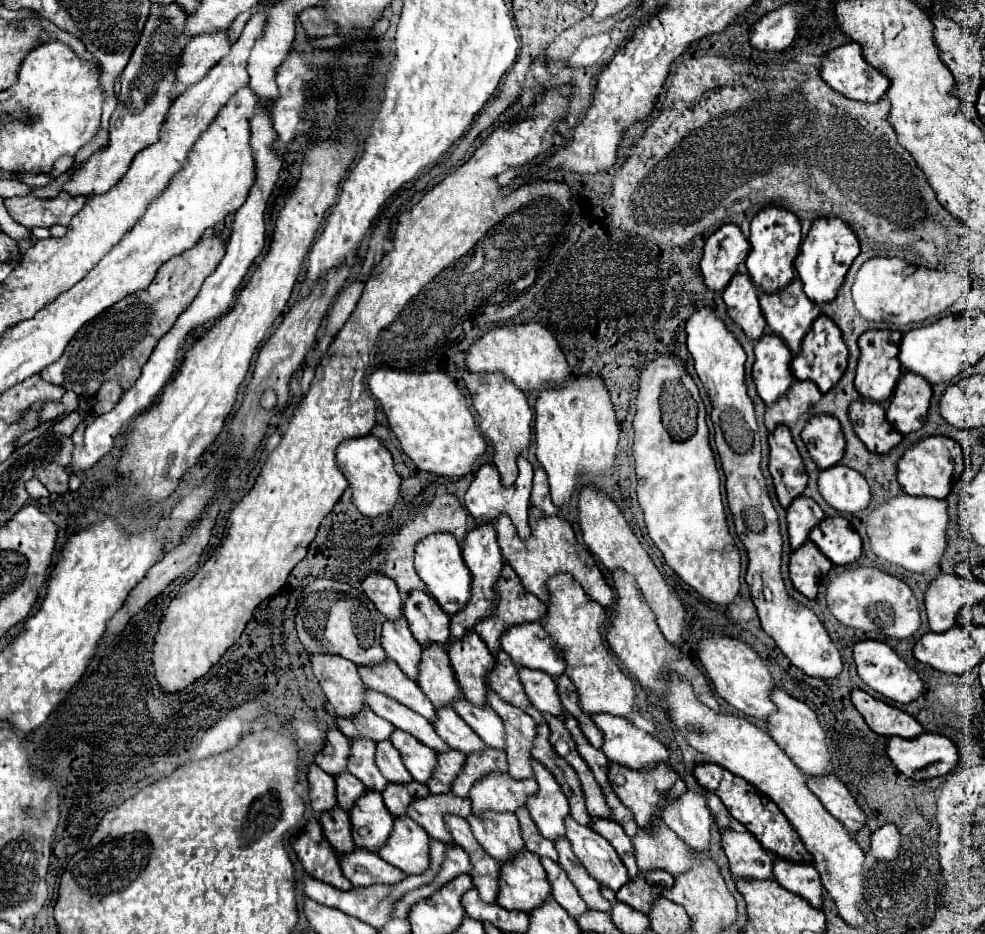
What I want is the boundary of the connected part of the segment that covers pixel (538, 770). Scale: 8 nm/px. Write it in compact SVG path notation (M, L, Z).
M532 760L532 768L538 782L538 794L528 798L526 808L530 810L530 816L536 822L540 834L556 842L556 838L566 836L564 820L566 816L570 816L568 798L564 798L564 792L560 790L556 778L552 778L552 774L548 774L548 770L540 762Z

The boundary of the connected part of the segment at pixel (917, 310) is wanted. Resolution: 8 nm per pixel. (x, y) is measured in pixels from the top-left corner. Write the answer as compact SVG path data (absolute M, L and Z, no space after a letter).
M872 258L862 264L852 286L852 298L862 318L870 322L914 324L942 314L962 296L958 274L912 266L900 258Z

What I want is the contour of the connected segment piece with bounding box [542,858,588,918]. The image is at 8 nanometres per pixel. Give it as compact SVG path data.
M542 858L542 866L548 874L548 882L552 886L552 896L554 900L572 916L572 918L578 918L580 914L588 912L588 906L586 902L580 898L578 890L572 886L572 882L568 880L568 876L564 874L564 870L552 862L550 858Z

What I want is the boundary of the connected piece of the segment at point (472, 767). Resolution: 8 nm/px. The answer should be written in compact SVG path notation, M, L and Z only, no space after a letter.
M488 748L480 754L468 754L466 766L464 766L460 778L456 778L456 784L452 786L452 792L460 798L468 798L470 788L478 780L482 780L484 776L488 776L492 772L508 772L508 762L506 762L504 752Z

